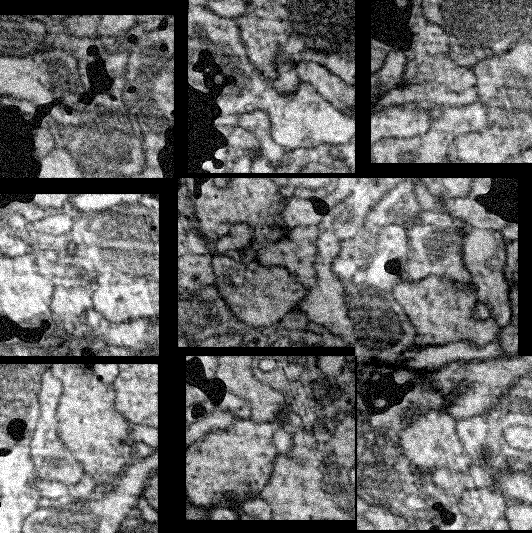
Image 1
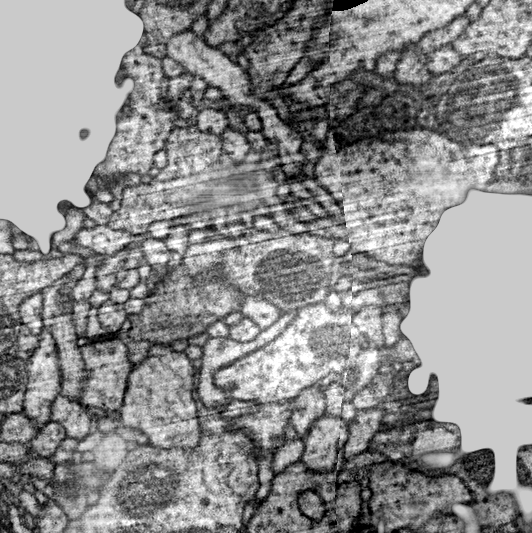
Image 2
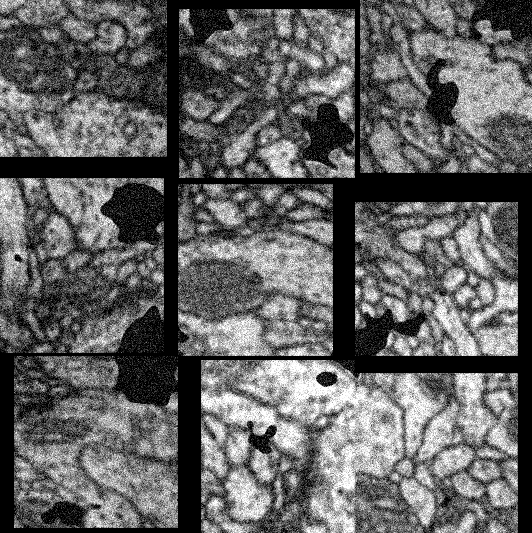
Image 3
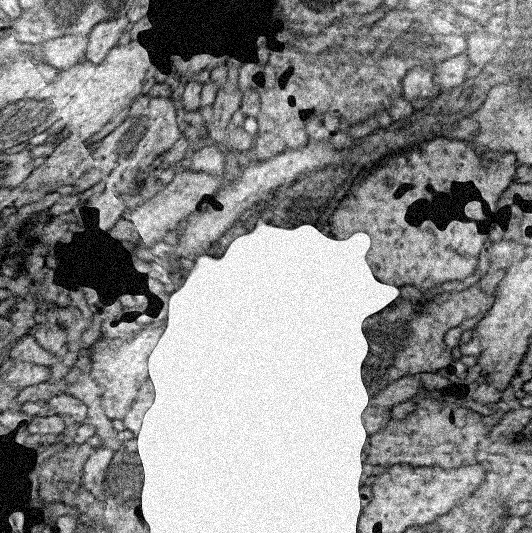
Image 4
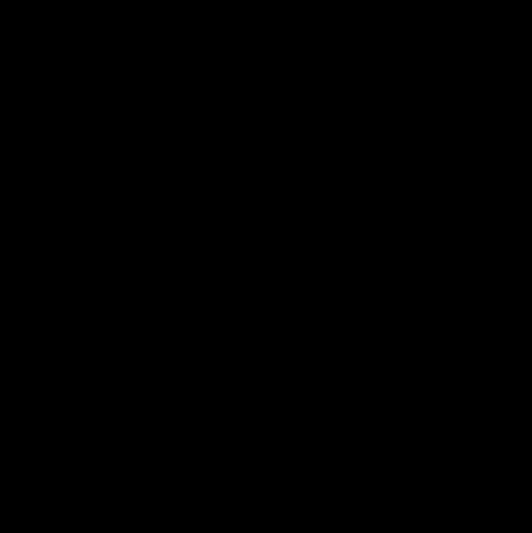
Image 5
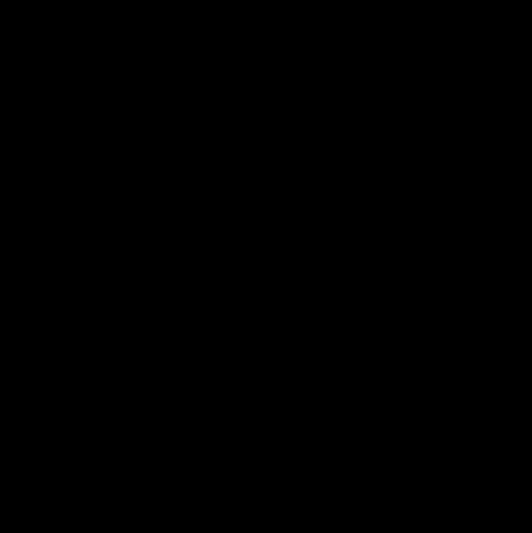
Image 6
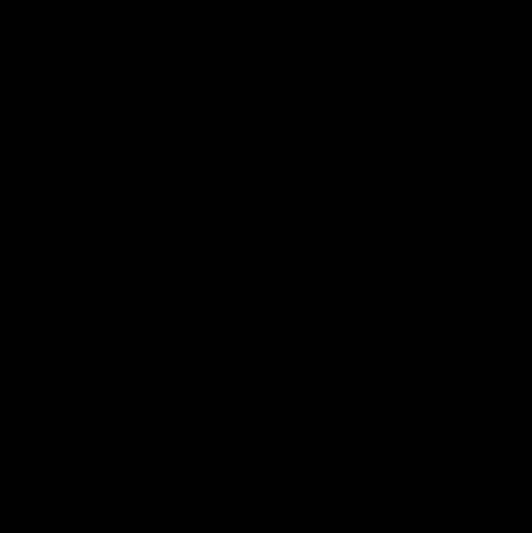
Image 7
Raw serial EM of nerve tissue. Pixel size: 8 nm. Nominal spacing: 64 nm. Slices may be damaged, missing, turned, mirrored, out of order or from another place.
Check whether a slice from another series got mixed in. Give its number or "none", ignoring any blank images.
1

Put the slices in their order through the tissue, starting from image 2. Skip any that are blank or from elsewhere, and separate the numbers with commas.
2, 3, 4

